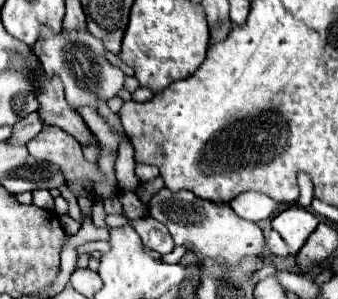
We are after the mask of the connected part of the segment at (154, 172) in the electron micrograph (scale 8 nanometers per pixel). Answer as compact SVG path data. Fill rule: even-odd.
M136 162L136 174L138 174L138 178L142 182L150 182L150 180L154 180L158 176L158 168L156 166L150 166L150 164Z

